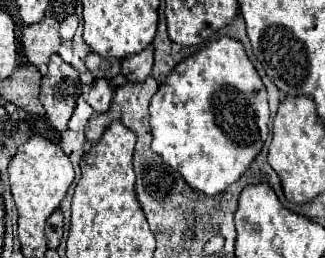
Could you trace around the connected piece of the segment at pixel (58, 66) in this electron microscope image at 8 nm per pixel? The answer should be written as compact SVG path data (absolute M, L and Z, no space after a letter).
M52 55L48 63L48 73L42 79L40 101L46 109L46 117L52 127L66 131L78 99L78 71L64 63L60 55Z

